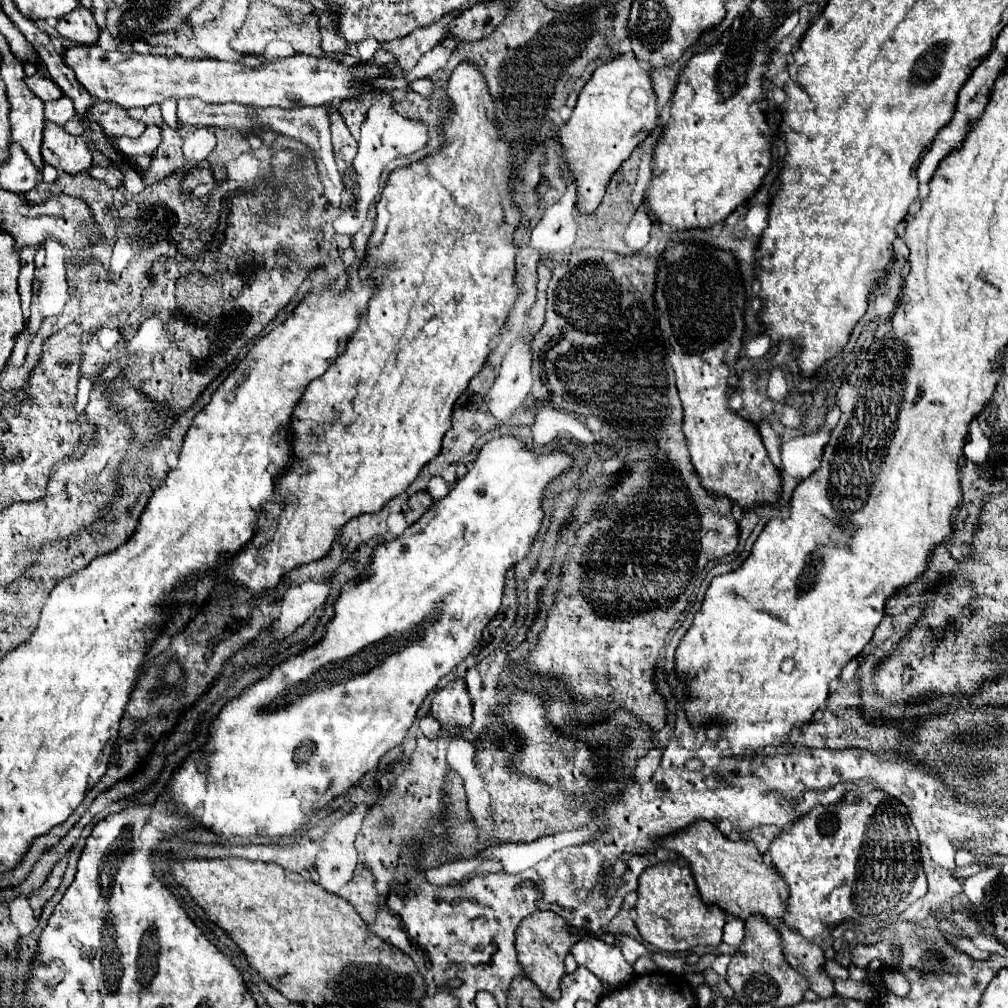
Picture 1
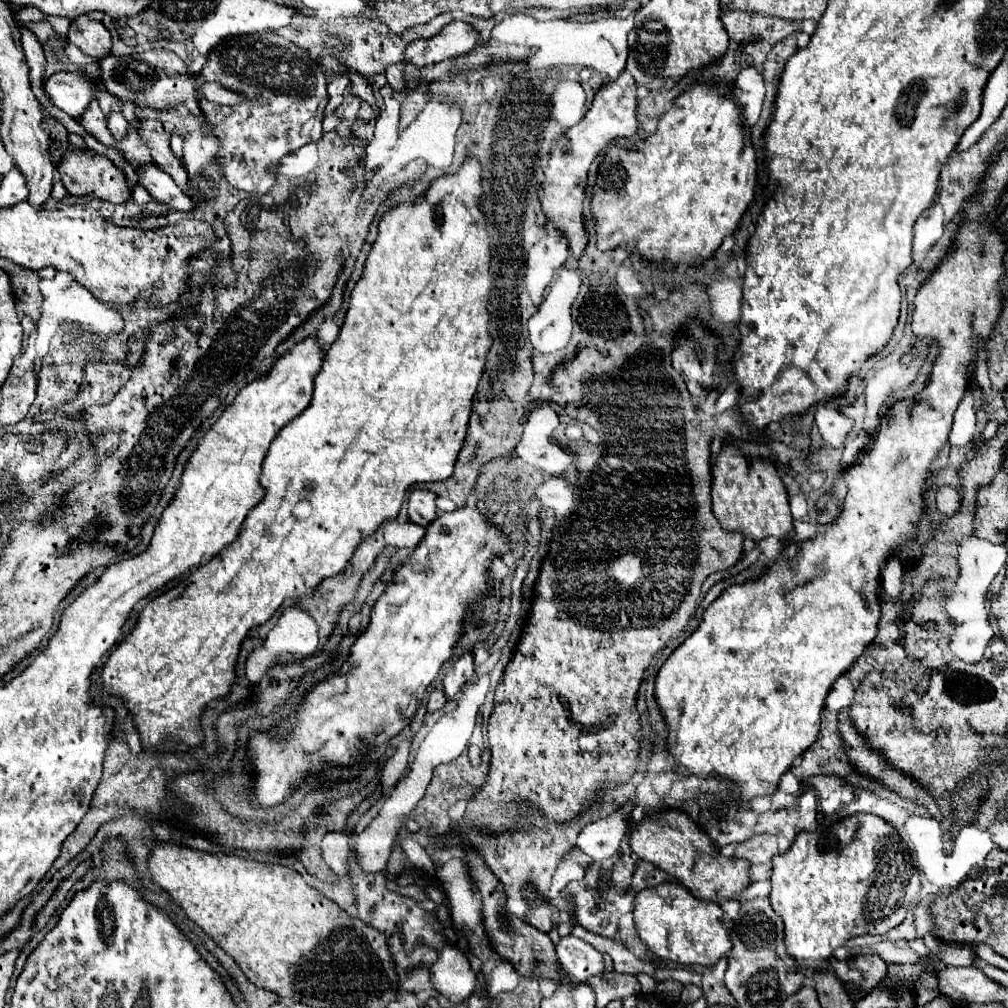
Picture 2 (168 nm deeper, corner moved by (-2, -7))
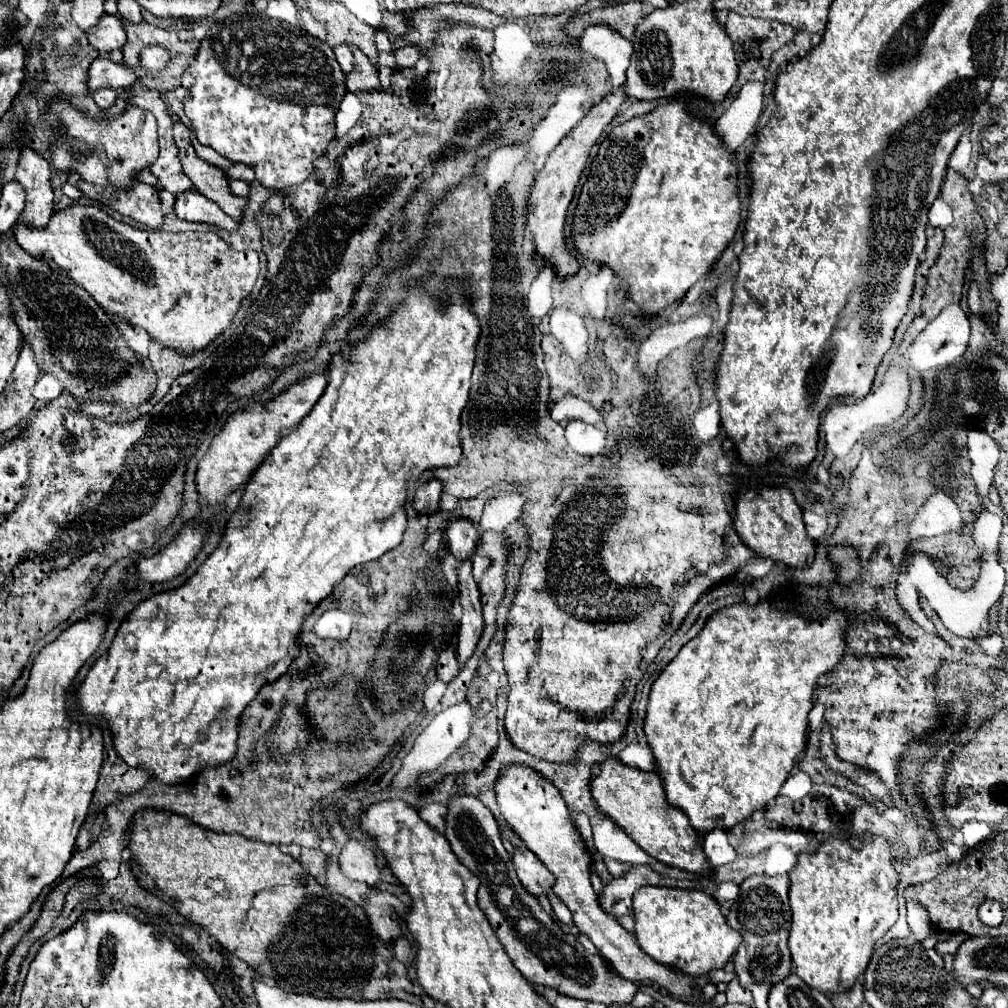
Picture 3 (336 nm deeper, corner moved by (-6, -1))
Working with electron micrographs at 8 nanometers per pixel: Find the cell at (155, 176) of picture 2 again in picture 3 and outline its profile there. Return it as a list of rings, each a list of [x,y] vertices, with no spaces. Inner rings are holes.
[[[196,191],[176,195],[174,211],[180,219],[206,221],[206,223],[216,225],[216,227],[226,229],[226,231],[236,231],[236,227],[238,227],[238,223],[232,217],[228,217],[214,201],[210,201],[208,197],[200,195]]]

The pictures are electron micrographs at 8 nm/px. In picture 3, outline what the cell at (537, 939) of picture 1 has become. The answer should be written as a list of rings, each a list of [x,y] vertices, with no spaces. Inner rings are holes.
[[[526,847],[514,849],[514,869],[516,869],[518,879],[524,885],[524,889],[528,889],[528,893],[532,893],[534,897],[544,895],[554,887],[552,873]]]

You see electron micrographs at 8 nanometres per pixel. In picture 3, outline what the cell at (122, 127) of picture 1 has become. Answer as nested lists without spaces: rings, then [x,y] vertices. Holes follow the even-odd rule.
[[[174,123],[172,133],[174,133],[176,147],[178,147],[178,157],[180,157],[182,169],[190,177],[194,189],[198,193],[202,193],[204,197],[212,199],[214,203],[218,203],[224,213],[228,213],[232,219],[236,219],[240,223],[244,207],[246,207],[246,199],[234,197],[230,193],[226,175],[218,167],[196,157],[194,147],[190,143],[190,131],[182,123]]]

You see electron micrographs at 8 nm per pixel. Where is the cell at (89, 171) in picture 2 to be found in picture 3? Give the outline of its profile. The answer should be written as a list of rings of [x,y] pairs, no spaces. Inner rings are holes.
[[[78,181],[76,187],[90,197],[122,215],[128,215],[150,229],[158,229],[162,225],[162,211],[158,191],[142,181],[136,181],[128,193],[114,193],[114,189],[100,189],[100,185],[88,185],[86,181]]]

